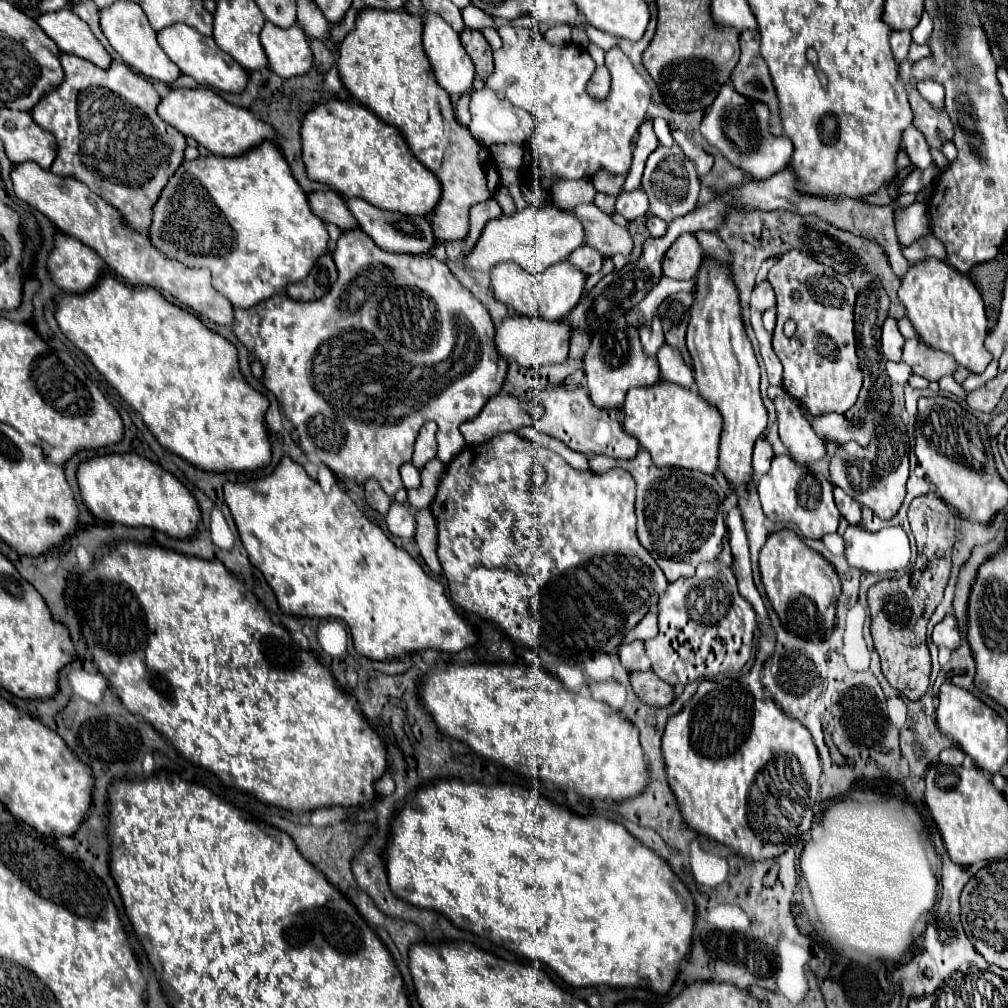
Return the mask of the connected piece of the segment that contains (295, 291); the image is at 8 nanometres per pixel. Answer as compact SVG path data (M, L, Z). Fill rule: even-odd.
M325 252L323 256L319 256L313 270L309 272L309 276L303 282L287 286L287 296L297 302L319 300L321 296L325 296L329 292L329 288L335 280L337 280L335 262L333 262L331 254Z

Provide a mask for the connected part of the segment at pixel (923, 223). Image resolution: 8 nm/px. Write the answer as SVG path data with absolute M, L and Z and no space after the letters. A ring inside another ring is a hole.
M913 202L905 208L899 208L895 212L895 228L899 232L899 244L901 246L913 244L919 236L929 234L931 228L929 228L927 206Z

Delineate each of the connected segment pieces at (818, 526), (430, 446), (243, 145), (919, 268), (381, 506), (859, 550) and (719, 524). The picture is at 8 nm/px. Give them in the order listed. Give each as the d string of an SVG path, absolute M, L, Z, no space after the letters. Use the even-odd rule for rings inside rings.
M775 456L769 474L765 474L757 484L757 494L765 516L771 522L791 522L799 528L805 538L821 540L825 534L833 534L841 522L841 514L833 502L833 484L827 482L819 472L811 468L801 468L791 456ZM803 480L803 498L799 498L799 488Z
M427 422L415 442L415 454L413 454L413 466L417 470L421 470L431 458L437 456L437 442L435 442L435 434L437 434L437 426L433 422Z
M175 88L157 106L157 114L163 122L177 128L183 136L195 138L211 154L217 156L241 156L263 140L275 142L277 136L273 128L257 120L247 108L233 106L225 102L219 94L209 88Z
M935 258L913 264L901 278L899 300L905 304L909 320L927 346L951 354L959 366L975 374L981 374L993 360L983 344L987 336L983 298L977 286L961 272L955 272L955 268Z
M367 480L365 482L365 500L367 504L377 510L379 514L387 514L389 508L391 508L391 498L383 492L383 488L375 482L375 480Z
M847 526L845 534L845 558L851 568L857 568L859 572L871 572L871 574L883 574L887 578L895 578L901 572L907 572L911 566L911 548L909 548L909 538L903 532L903 528L885 528L879 530L877 534L865 532L861 526Z
M641 450L629 462L607 456L589 458L589 468L595 474L603 474L615 466L627 470L637 482L637 536L669 582L679 576L691 578L701 562L713 562L719 558L721 540L727 534L723 508L725 492L713 476L685 468L657 468L647 450Z

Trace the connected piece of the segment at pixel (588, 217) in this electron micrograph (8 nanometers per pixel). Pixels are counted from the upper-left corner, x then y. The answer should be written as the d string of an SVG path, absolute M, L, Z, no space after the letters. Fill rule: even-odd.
M593 202L579 204L573 210L565 210L565 212L581 220L585 230L585 244L591 244L591 248L601 252L601 256L605 258L611 258L613 254L629 256L633 248L633 240L627 228L613 224L609 214L601 212Z

